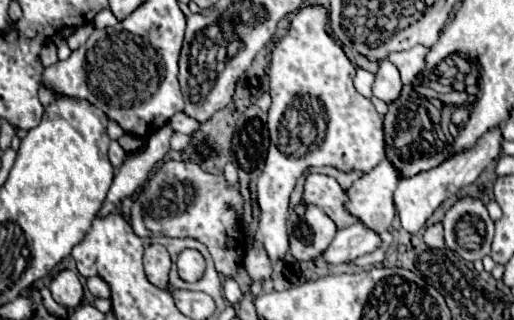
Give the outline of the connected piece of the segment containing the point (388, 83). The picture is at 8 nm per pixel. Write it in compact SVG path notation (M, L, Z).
M382 61L374 81L374 95L382 99L386 105L390 105L400 97L400 91L402 91L402 81L398 69L390 61Z

